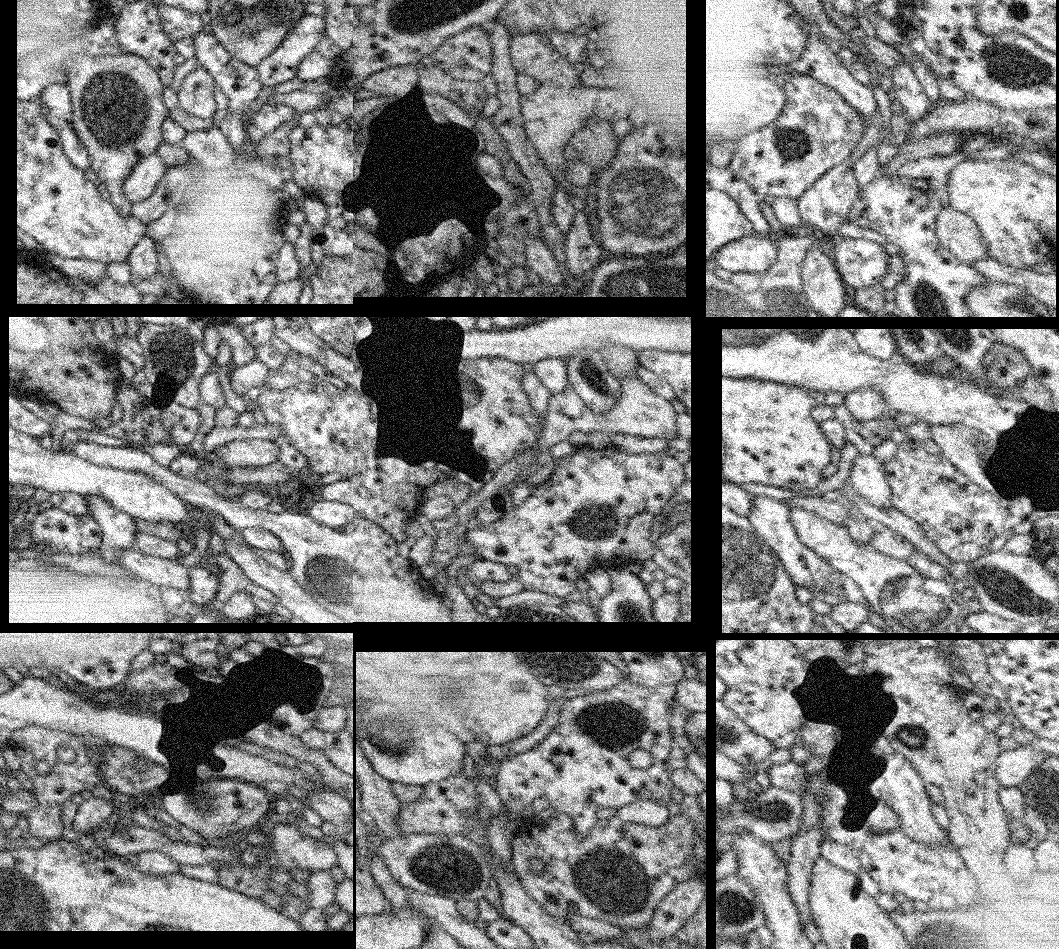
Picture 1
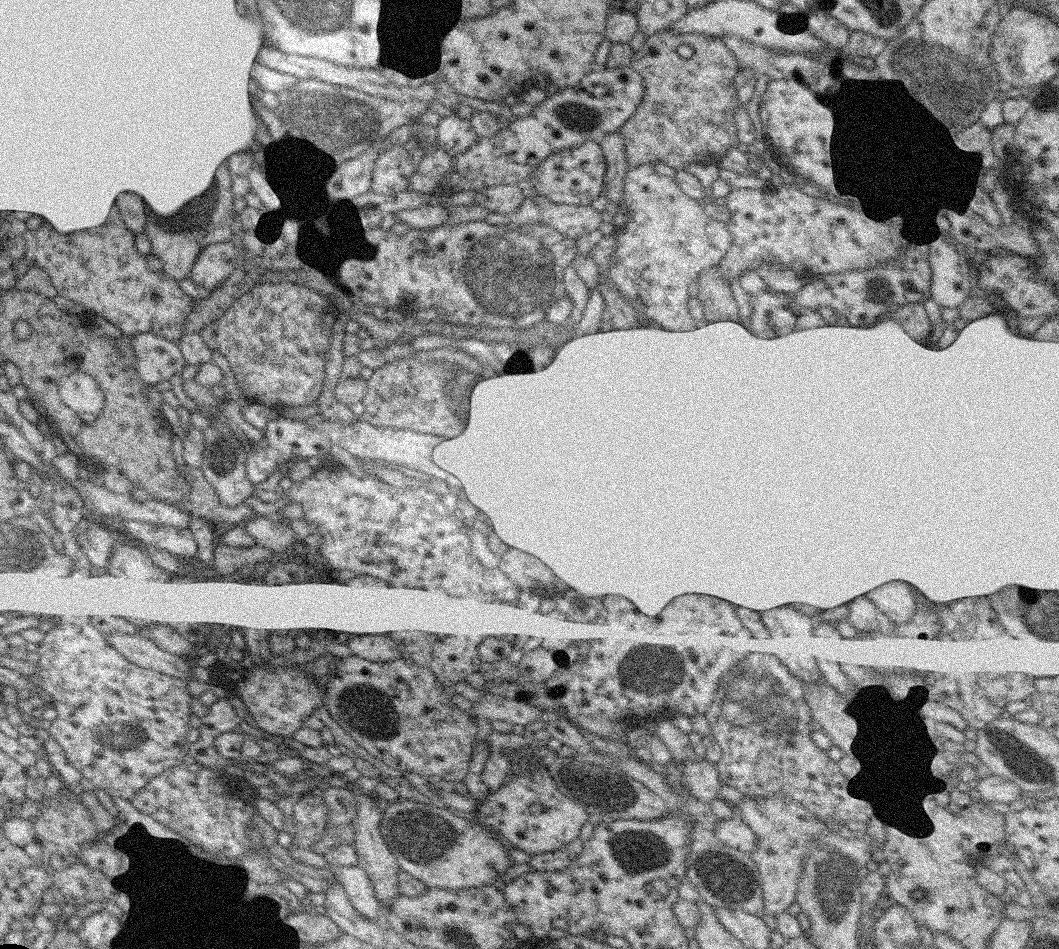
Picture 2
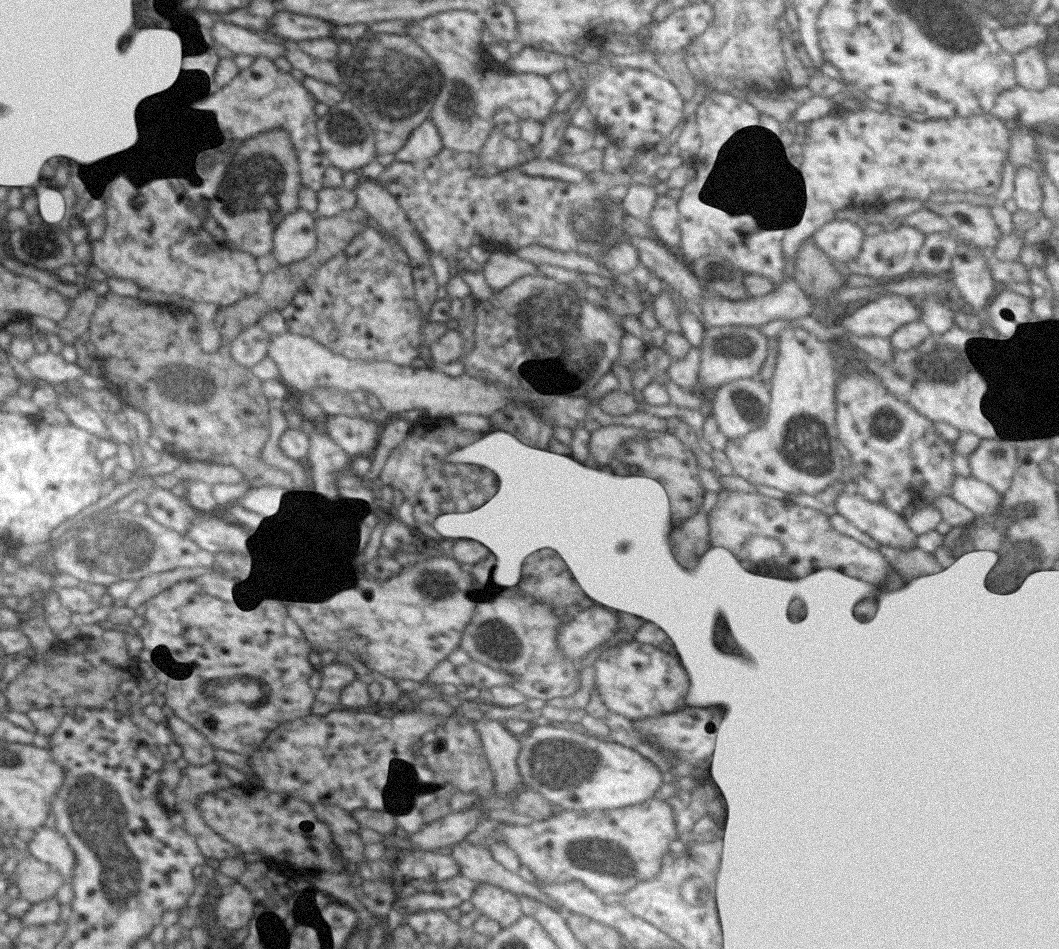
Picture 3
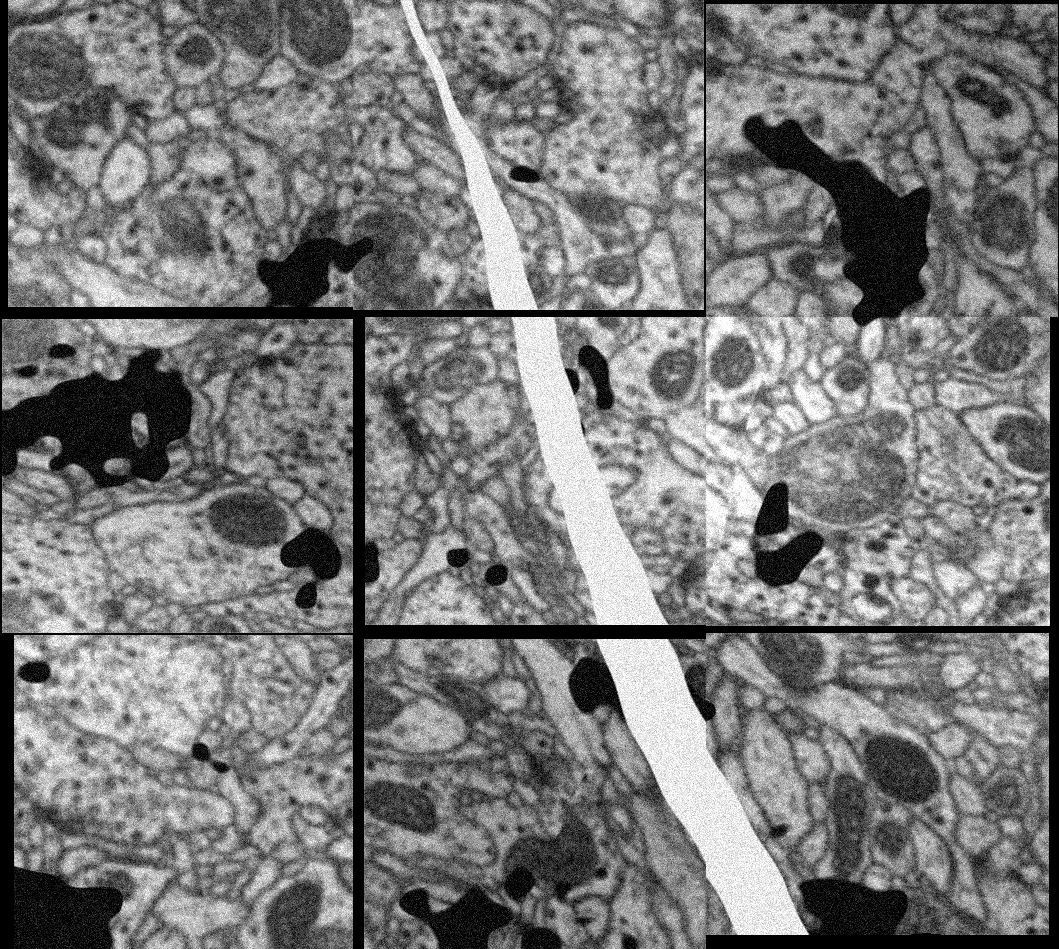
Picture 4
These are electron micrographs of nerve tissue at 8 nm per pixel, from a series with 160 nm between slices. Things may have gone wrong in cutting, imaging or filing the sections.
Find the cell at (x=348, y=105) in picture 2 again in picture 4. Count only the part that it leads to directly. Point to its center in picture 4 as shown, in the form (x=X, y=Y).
(x=242, y=11)

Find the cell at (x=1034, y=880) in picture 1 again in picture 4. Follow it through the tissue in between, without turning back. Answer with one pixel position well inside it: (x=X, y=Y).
(x=976, y=835)

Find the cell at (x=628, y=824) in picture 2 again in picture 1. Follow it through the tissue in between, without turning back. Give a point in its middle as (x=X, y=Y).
(x=584, y=764)

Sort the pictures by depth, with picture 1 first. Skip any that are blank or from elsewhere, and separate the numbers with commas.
1, 2, 3, 4

